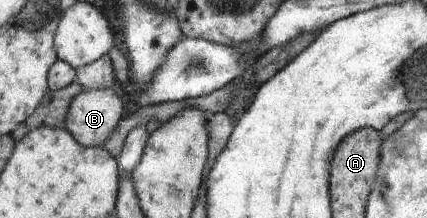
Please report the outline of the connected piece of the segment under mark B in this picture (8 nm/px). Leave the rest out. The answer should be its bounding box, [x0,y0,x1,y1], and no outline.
[69,89,125,147]

